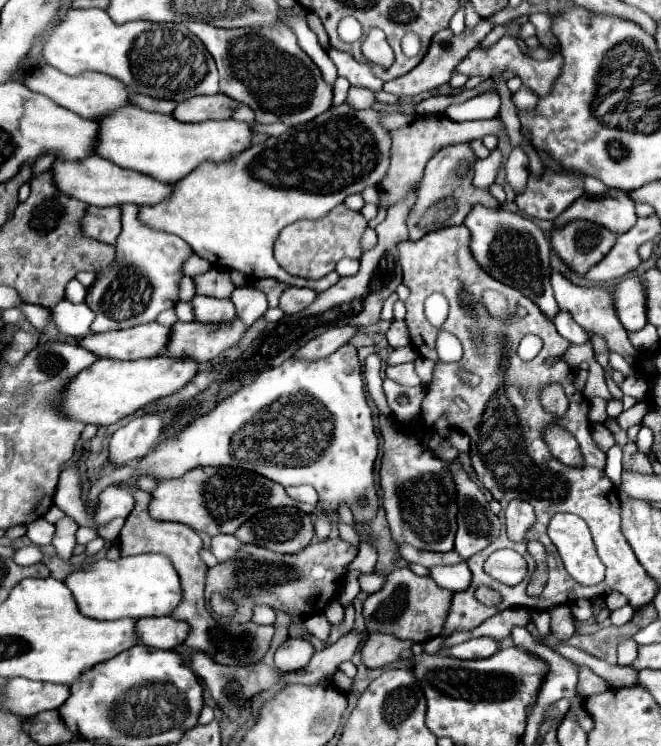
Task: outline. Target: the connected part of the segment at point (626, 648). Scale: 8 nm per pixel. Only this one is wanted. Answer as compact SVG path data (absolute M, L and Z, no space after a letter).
M624 640L618 646L618 664L620 666L630 666L638 656L638 644L634 640Z

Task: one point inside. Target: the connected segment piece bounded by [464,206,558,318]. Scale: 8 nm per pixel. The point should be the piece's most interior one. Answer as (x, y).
(494, 234)

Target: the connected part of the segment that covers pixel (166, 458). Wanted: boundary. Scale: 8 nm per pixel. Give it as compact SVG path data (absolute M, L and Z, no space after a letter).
M344 344L340 350L320 360L288 358L278 368L266 370L252 384L220 402L210 414L192 420L182 432L160 442L156 450L140 460L140 474L156 478L176 478L198 466L236 466L252 470L282 486L310 484L320 496L326 512L336 512L338 502L348 502L356 522L376 516L378 498L374 488L374 460L378 456L378 438L374 432L372 410L366 402L362 366L356 348Z

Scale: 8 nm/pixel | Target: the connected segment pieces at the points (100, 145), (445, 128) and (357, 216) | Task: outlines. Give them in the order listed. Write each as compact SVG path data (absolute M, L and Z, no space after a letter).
M122 106L120 110L112 110L108 118L98 118L96 122L100 126L100 134L96 136L98 156L116 162L116 166L150 174L168 184L178 182L204 160L220 162L246 150L254 134L246 122L236 122L232 118L182 124L168 114L148 112L138 106Z
M424 114L418 116L414 122L410 122L404 128L392 130L392 150L390 150L390 168L386 178L378 186L378 196L380 196L380 206L390 208L400 198L408 196L408 190L416 190L420 186L420 178L424 176L424 166L436 154L436 150L460 142L470 142L474 138L484 138L484 136L502 136L502 120L492 118L492 120L476 120L476 122L454 122L442 114Z
M338 204L322 220L316 220L316 222L302 220L302 222L294 222L294 224L286 226L276 240L274 254L276 254L278 264L288 274L318 280L318 278L326 276L328 272L332 272L340 258L344 258L344 256L360 258L362 256L362 244L360 244L362 232L364 232L364 216L360 212L346 208L344 204Z

